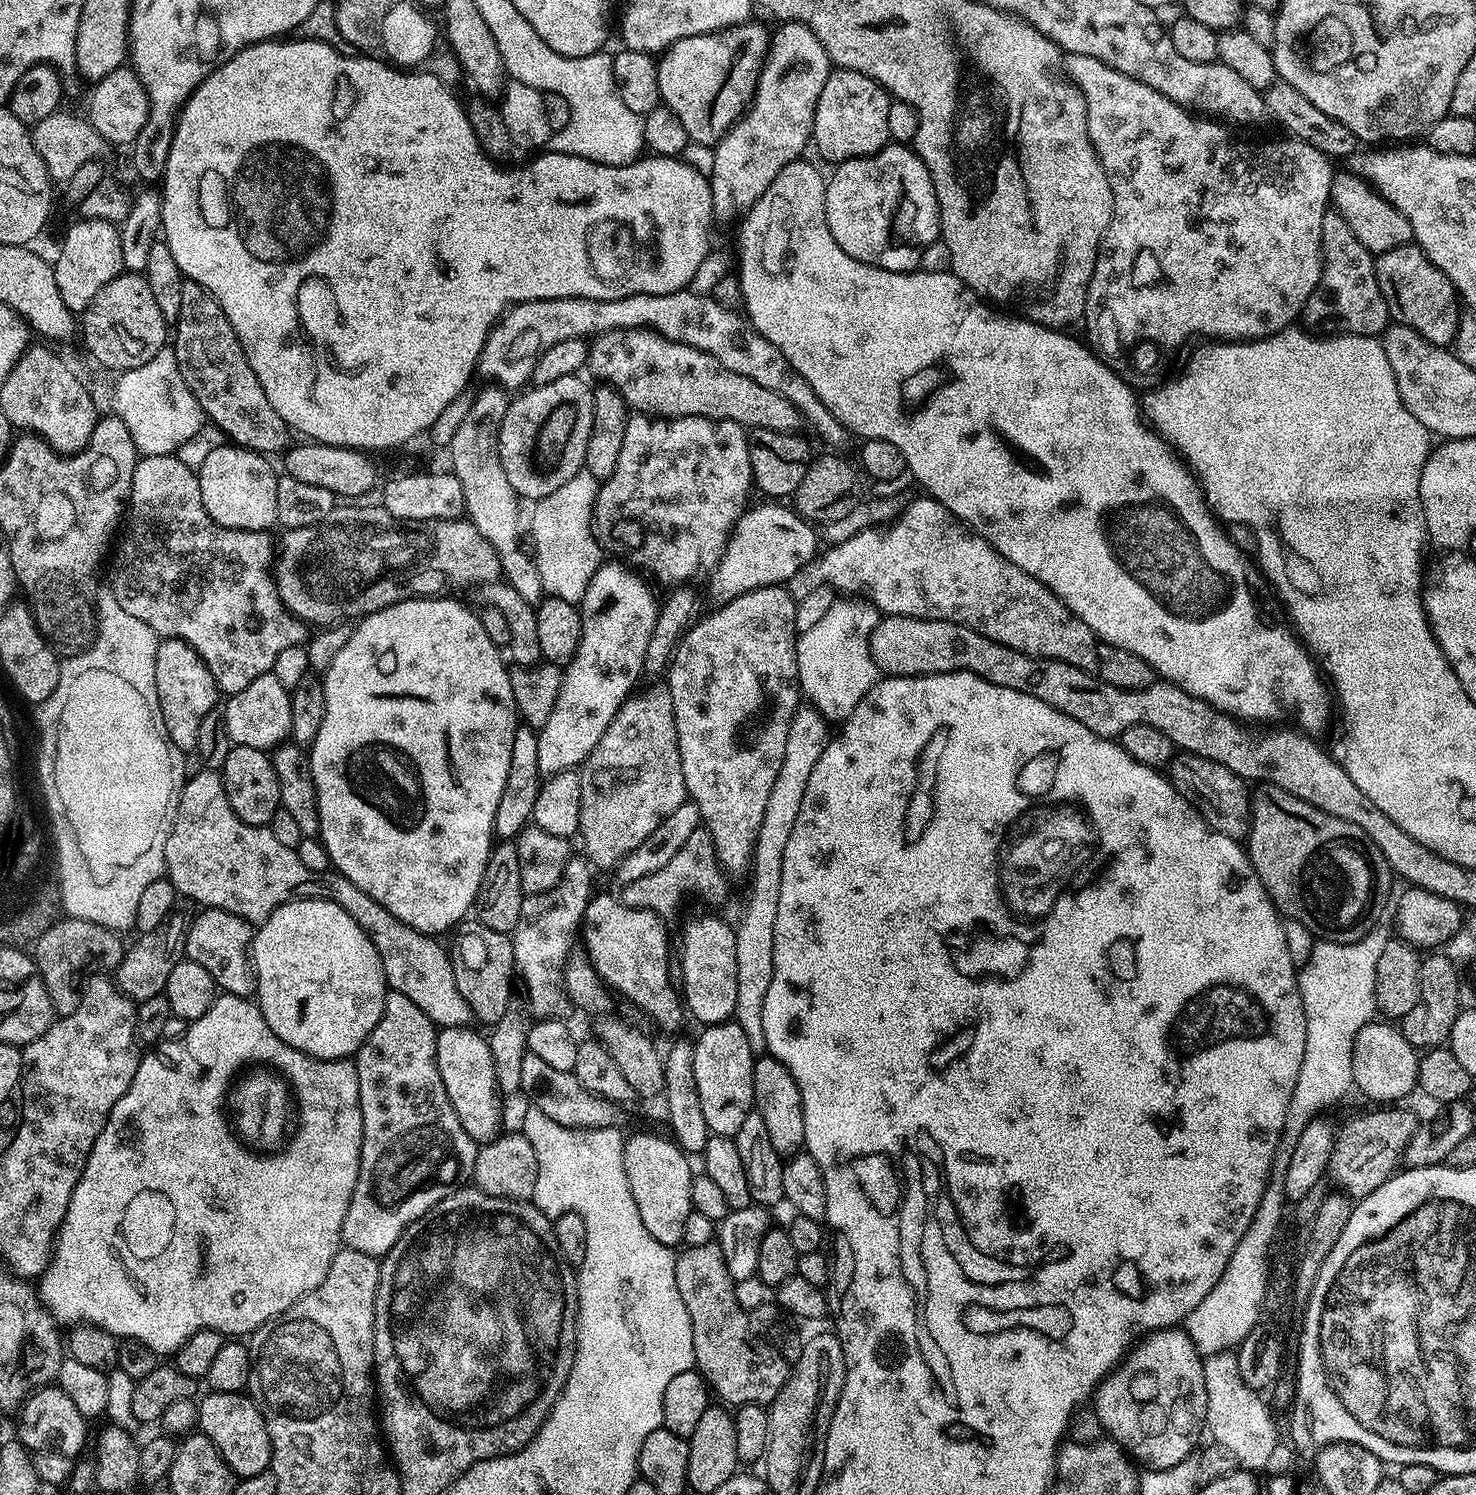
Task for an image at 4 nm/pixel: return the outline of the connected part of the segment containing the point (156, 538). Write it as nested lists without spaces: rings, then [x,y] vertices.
[[[141,455],[136,461],[122,535],[111,557],[112,597],[126,614],[134,614],[138,622],[146,622],[157,637],[187,642],[210,670],[217,689],[225,697],[233,696],[238,690],[246,690],[254,678],[271,672],[274,658],[278,658],[286,646],[304,644],[306,640],[304,621],[296,619],[285,608],[270,579],[274,540],[268,535],[267,531],[227,528],[214,522],[210,514],[206,514],[206,506],[202,506],[199,475],[183,464],[179,455]]]

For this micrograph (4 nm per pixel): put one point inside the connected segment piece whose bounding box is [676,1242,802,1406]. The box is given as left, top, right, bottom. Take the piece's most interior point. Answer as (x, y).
(745, 1360)

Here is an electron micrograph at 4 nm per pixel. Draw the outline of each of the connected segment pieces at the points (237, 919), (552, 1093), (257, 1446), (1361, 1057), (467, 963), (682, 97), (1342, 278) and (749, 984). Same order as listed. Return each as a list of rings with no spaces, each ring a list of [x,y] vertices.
[[[204,908],[187,925],[184,956],[210,973],[221,993],[252,998],[256,995],[256,973],[250,959],[253,939],[253,925],[243,916],[235,916],[221,908]]]
[[[527,1051],[522,1058],[520,1092],[528,1095],[527,1103],[531,1107],[542,1110],[546,1118],[567,1128],[610,1128],[621,1123],[621,1109],[611,1100],[593,1095],[580,1085],[575,1074],[554,1070],[554,1066],[542,1062],[542,1058],[538,1058],[538,1054],[533,1052]]]
[[[209,1391],[208,1397],[198,1404],[198,1428],[205,1436],[214,1442],[218,1454],[228,1464],[229,1470],[237,1477],[253,1476],[259,1472],[269,1471],[272,1463],[272,1440],[268,1437],[268,1431],[264,1425],[262,1414],[256,1409],[256,1404],[247,1395],[239,1392],[214,1392]]]
[[[1388,1022],[1366,1024],[1357,1032],[1353,1046],[1353,1078],[1355,1091],[1376,1100],[1377,1105],[1388,1106],[1393,1102],[1400,1102],[1403,1096],[1417,1091],[1418,1066],[1420,1056],[1417,1049],[1406,1042],[1403,1031]]]
[[[477,922],[472,926],[473,928],[466,929],[457,938],[456,945],[451,945],[450,948],[454,982],[462,993],[462,998],[466,998],[473,1017],[488,1024],[487,1026],[495,1026],[513,1003],[514,950],[507,935],[490,930]]]
[[[749,22],[722,32],[707,32],[690,38],[682,38],[665,48],[659,57],[656,69],[658,70],[658,90],[663,107],[674,110],[674,114],[678,114],[682,126],[686,126],[686,134],[693,145],[717,145],[724,133],[748,108],[755,94],[756,83],[768,53],[770,39],[769,29],[766,30],[756,23]]]
[[[1337,210],[1325,211],[1324,217],[1322,218],[1322,252],[1324,253],[1324,269],[1320,275],[1320,281],[1318,286],[1314,290],[1314,294],[1308,299],[1307,306],[1304,307],[1303,315],[1308,316],[1308,320],[1312,324],[1333,324],[1333,329],[1339,330],[1344,334],[1351,334],[1354,336],[1374,336],[1379,337],[1383,333],[1384,329],[1388,327],[1390,323],[1390,317],[1388,314],[1388,307],[1386,306],[1386,298],[1382,298],[1382,290],[1378,286],[1378,278],[1376,277],[1376,261],[1373,253],[1366,250],[1366,246],[1362,246],[1362,242],[1358,242],[1358,238],[1354,238],[1354,230],[1350,230],[1350,222],[1346,220]]]
[[[811,706],[797,708],[790,722],[790,734],[786,734],[786,754],[782,754],[782,770],[774,778],[770,798],[762,814],[762,826],[758,830],[756,848],[752,852],[752,889],[744,904],[744,913],[736,929],[736,957],[738,958],[738,1002],[734,1023],[742,1026],[746,1042],[750,1042],[753,1053],[765,1051],[762,1034],[762,1002],[766,1002],[766,990],[770,990],[770,978],[774,978],[774,918],[778,914],[778,890],[782,890],[782,854],[798,819],[798,809],[802,806],[802,794],[806,794],[806,782],[822,750],[826,750],[830,739],[829,725],[823,716]]]

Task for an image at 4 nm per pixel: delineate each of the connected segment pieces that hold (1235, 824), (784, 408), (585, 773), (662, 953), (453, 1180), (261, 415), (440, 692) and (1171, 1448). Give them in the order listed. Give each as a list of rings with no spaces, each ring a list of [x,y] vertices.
[[[1181,751],[1173,755],[1166,774],[1174,788],[1196,805],[1208,827],[1232,839],[1241,839],[1247,835],[1247,811],[1251,807],[1251,799],[1249,789],[1240,776],[1221,763]]]
[[[623,328],[622,330],[614,330],[606,332],[603,336],[595,337],[591,341],[587,367],[592,368],[594,375],[600,379],[600,382],[607,382],[611,387],[616,388],[622,394],[622,398],[628,403],[629,409],[635,410],[640,414],[655,414],[660,418],[671,418],[673,416],[705,416],[711,420],[732,420],[736,424],[743,424],[745,429],[765,428],[766,430],[774,430],[775,432],[795,433],[799,424],[802,424],[802,417],[795,406],[786,398],[782,398],[782,394],[774,394],[774,390],[766,390],[766,386],[758,386],[758,382],[754,382],[750,378],[742,378],[738,374],[734,374],[734,370],[726,370],[726,366],[722,366],[722,362],[718,362],[709,352],[698,350],[692,344],[684,342],[674,342],[667,340],[665,336],[661,336],[658,332],[653,332],[648,328]]]
[[[660,687],[645,696],[636,694],[625,700],[610,726],[606,726],[606,734],[602,734],[598,746],[594,746],[579,769],[579,774],[582,782],[582,814],[578,836],[584,839],[583,855],[597,869],[612,868],[615,864],[617,867],[630,853],[638,850],[638,846],[642,846],[642,842],[646,842],[646,838],[658,830],[662,821],[674,814],[674,810],[678,810],[678,806],[686,800],[674,706],[668,691]]]
[[[593,895],[586,906],[582,925],[582,944],[588,951],[587,963],[592,971],[607,987],[612,987],[620,996],[625,996],[636,1008],[649,1012],[664,1028],[676,1028],[680,1019],[686,1016],[681,993],[672,985],[672,972],[668,969],[668,928],[660,921],[659,911],[651,912],[648,908],[631,908],[612,896]]]
[[[389,991],[384,1013],[364,1045],[354,1053],[358,1074],[358,1094],[362,1110],[364,1137],[360,1147],[360,1169],[340,1235],[343,1247],[353,1248],[367,1256],[382,1258],[398,1242],[402,1230],[426,1214],[442,1198],[472,1180],[476,1161],[476,1141],[462,1130],[454,1106],[442,1086],[442,1074],[436,1065],[437,1025],[432,1023],[406,994]]]
[[[185,279],[182,286],[182,306],[174,321],[174,349],[178,370],[201,404],[205,417],[227,439],[229,436],[235,447],[261,454],[280,454],[289,447],[288,423],[270,406],[270,398],[266,398],[266,390],[262,390],[262,382],[258,382],[234,326],[230,326],[216,299],[190,279]]]
[[[405,598],[398,601],[397,604],[391,604],[377,612],[367,613],[353,627],[350,642],[346,642],[346,646],[342,646],[342,650],[338,650],[338,658],[334,658],[334,662],[328,667],[327,672],[323,673],[322,679],[326,690],[326,718],[322,718],[322,727],[318,729],[318,734],[314,738],[312,745],[310,745],[312,782],[316,791],[316,810],[320,819],[318,838],[326,846],[326,854],[330,854],[332,868],[346,878],[350,878],[350,882],[354,882],[354,886],[358,886],[358,890],[366,890],[366,894],[370,894],[370,898],[374,898],[374,902],[386,906],[386,910],[390,914],[394,914],[394,918],[406,922],[414,930],[429,934],[441,934],[440,932],[446,931],[447,928],[454,927],[467,912],[469,915],[473,911],[476,895],[479,892],[480,883],[483,882],[487,862],[494,847],[494,833],[496,831],[494,814],[498,814],[498,802],[502,798],[502,789],[506,786],[506,773],[510,771],[510,753],[514,746],[514,734],[518,727],[518,713],[514,702],[512,677],[509,665],[504,665],[504,660],[500,657],[503,656],[501,649],[497,648],[494,642],[490,642],[486,630],[482,630],[482,622],[475,611],[471,612],[466,605],[459,604],[456,600],[444,599],[448,598]]]
[[[1183,1327],[1164,1328],[1146,1336],[1101,1381],[1094,1393],[1094,1411],[1105,1433],[1137,1465],[1145,1464],[1145,1469],[1164,1471],[1178,1466],[1197,1451],[1200,1431],[1202,1434],[1206,1428],[1203,1370],[1202,1355]]]

